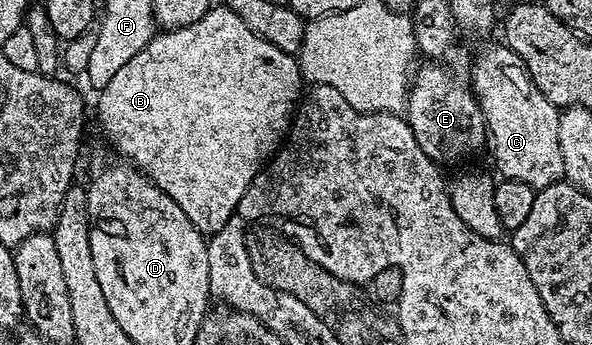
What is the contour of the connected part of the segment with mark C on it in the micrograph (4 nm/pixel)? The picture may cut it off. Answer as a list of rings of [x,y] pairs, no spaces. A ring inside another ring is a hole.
[[[502,42],[486,45],[476,56],[470,71],[470,86],[483,112],[488,126],[487,147],[492,148],[499,175],[505,180],[526,182],[537,190],[557,184],[564,175],[562,149],[558,146],[558,118],[560,110],[542,94],[529,78],[525,66],[508,46]]]

